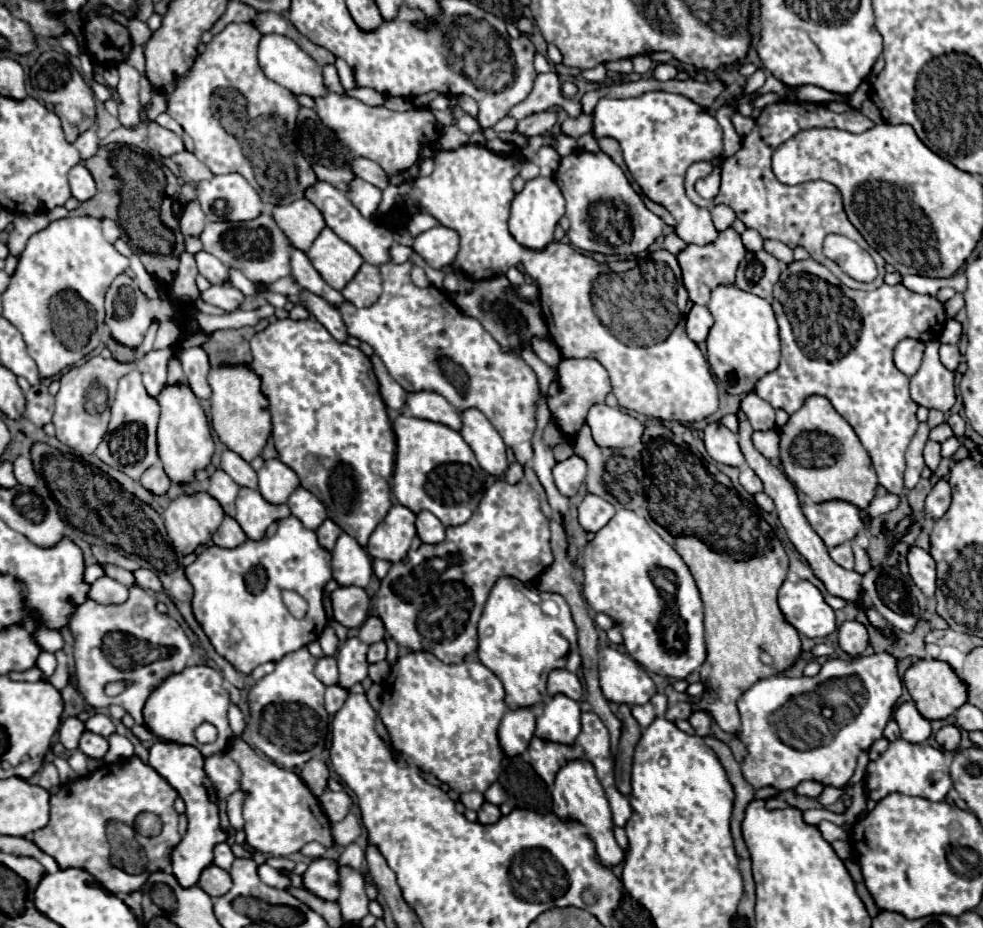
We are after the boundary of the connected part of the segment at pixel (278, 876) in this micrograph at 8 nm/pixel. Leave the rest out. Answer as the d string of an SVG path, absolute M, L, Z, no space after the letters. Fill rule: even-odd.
M263 863L263 865L257 867L257 875L259 875L259 879L263 883L267 883L271 887L277 887L277 889L287 889L287 885L289 885L289 879L279 869L269 867L267 863Z

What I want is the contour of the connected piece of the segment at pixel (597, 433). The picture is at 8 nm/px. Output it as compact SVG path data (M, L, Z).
M603 403L593 405L589 409L587 425L591 427L593 441L599 447L609 447L609 449L639 445L645 433L645 425L639 419L627 415L619 407L607 407Z

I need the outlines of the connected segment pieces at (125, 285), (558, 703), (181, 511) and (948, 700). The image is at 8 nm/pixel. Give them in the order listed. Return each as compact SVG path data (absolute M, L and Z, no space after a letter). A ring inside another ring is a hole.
M121 273L113 279L111 287L107 289L107 295L105 295L105 325L109 329L109 335L129 347L129 349L137 349L141 343L143 343L143 337L151 325L151 321L157 317L159 321L165 321L165 319L171 319L175 313L175 307L171 305L171 301L167 299L147 299L139 287L131 281L131 277L127 273Z
M555 695L543 705L537 717L535 735L545 741L571 745L581 731L579 717L581 717L581 709L577 701L565 695Z
M207 493L181 495L163 513L167 535L181 555L189 555L197 545L209 541L223 517L221 505Z
M921 659L915 665L911 665L905 675L903 683L911 695L911 699L917 705L917 711L927 719L927 721L941 721L947 719L953 711L957 711L963 703L967 703L967 691L965 683L957 677L957 673L945 663L945 661L927 661Z

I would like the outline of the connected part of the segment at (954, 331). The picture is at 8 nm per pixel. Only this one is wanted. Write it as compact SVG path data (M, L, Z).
M949 319L947 325L945 325L945 329L943 329L943 333L941 333L941 337L939 337L939 341L941 343L957 345L959 339L961 339L961 323L955 321L955 319Z

